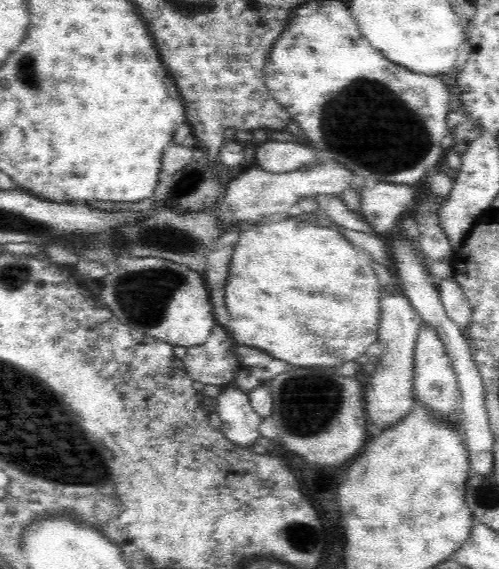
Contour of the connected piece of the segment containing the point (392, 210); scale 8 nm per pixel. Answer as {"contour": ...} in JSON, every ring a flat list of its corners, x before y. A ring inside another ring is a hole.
{"contour":[[376,183,374,187,363,187,358,192,358,214,374,231,378,231,386,238,392,238,397,234,396,221,400,214,415,208,421,202,418,201,418,193,412,185]]}

